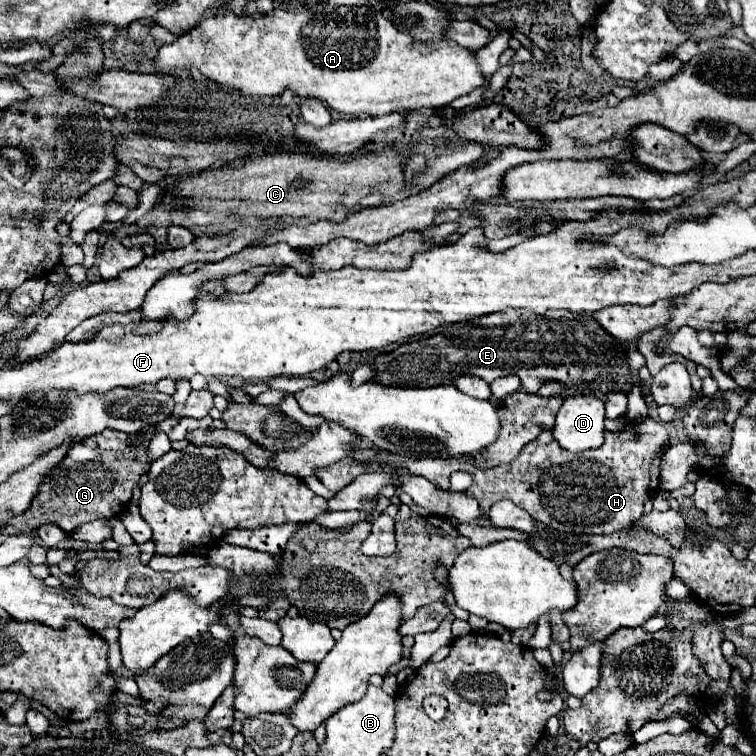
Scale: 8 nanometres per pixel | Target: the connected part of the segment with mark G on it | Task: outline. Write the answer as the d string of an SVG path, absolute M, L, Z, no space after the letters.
M150 427L144 435L128 435L114 429L104 429L102 433L74 443L68 449L68 457L46 475L40 491L32 499L32 505L20 517L14 517L10 525L2 527L2 533L18 535L32 533L38 525L46 521L58 523L58 527L72 533L78 525L96 521L100 517L116 517L122 507L132 499L132 489L138 485L140 477L148 473L148 445L156 435L156 427Z

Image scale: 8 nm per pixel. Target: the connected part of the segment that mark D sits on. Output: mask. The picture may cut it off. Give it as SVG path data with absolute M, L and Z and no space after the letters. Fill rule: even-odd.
M572 395L564 401L552 429L562 449L580 453L604 443L604 403L594 395Z

